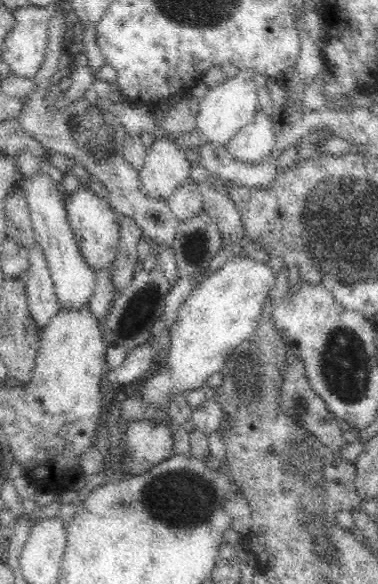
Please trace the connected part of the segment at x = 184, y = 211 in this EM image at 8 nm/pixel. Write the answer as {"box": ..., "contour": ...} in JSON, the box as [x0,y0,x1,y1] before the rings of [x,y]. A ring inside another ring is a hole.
{"box":[166,181,205,222],"contour":[[[189,181],[184,184],[176,193],[166,200],[172,212],[181,222],[188,222],[205,210],[203,197],[199,190],[199,184]]]}

